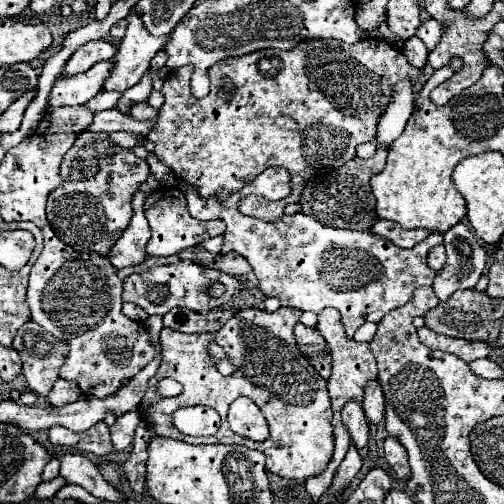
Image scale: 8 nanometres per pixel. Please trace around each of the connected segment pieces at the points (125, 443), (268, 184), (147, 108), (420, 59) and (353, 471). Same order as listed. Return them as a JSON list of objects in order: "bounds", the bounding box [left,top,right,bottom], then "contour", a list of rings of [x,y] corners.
[{"bounds":[110,410,140,450],"contour":[[[136,410],[132,412],[126,412],[126,414],[120,414],[114,422],[114,426],[110,426],[110,432],[112,432],[112,446],[114,450],[124,450],[132,444],[134,440],[134,430],[140,422],[140,414]]]},{"bounds":[182,168,442,338],"contour":[[[266,168],[224,202],[198,196],[194,186],[182,186],[182,190],[188,200],[188,212],[194,218],[220,218],[226,222],[228,228],[224,232],[222,252],[234,250],[250,262],[264,296],[276,296],[282,306],[310,312],[320,312],[326,306],[338,308],[346,338],[352,338],[364,322],[380,322],[390,310],[410,302],[414,290],[432,286],[436,276],[426,264],[426,256],[434,246],[442,244],[440,232],[432,232],[414,248],[404,250],[370,232],[330,228],[304,214],[286,214],[280,220],[266,222],[238,210],[238,200],[242,196],[254,194],[270,201],[284,198],[284,192],[290,192],[290,176],[286,168]]]},{"bounds":[128,102,158,120],"contour":[[[136,102],[128,108],[128,116],[134,120],[154,120],[158,114],[156,108],[152,108],[148,102]]]},{"bounds":[402,36,428,68],"contour":[[[416,36],[404,42],[404,50],[402,50],[402,52],[406,54],[406,58],[410,60],[412,66],[418,66],[418,68],[424,68],[424,66],[426,66],[426,54],[428,54],[428,48],[426,48],[424,42],[418,40]]]},{"bounds":[328,444,362,496],"contour":[[[352,444],[350,450],[348,450],[348,454],[346,454],[346,458],[344,458],[342,464],[340,464],[340,468],[336,470],[336,474],[334,474],[334,478],[332,478],[332,484],[328,486],[328,492],[330,492],[332,496],[334,496],[334,494],[342,494],[342,490],[344,490],[346,486],[350,486],[350,482],[352,482],[354,476],[358,474],[360,466],[362,466],[362,458],[360,458],[360,454],[356,452],[356,448],[354,448],[354,444]]]}]

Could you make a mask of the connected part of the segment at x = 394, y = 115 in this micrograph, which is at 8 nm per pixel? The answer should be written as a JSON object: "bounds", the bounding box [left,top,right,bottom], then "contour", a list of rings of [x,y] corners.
{"bounds":[376,82,412,148],"contour":[[[398,82],[398,86],[394,86],[394,98],[380,118],[376,144],[388,148],[402,134],[410,114],[412,114],[412,84]]]}

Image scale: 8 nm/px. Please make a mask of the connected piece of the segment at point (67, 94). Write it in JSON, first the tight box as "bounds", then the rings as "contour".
{"bounds":[48,60,112,106],"contour":[[[112,60],[98,62],[90,70],[74,76],[58,76],[50,96],[48,106],[78,106],[86,104],[90,98],[94,98],[102,90],[102,82],[106,74],[110,72]]]}

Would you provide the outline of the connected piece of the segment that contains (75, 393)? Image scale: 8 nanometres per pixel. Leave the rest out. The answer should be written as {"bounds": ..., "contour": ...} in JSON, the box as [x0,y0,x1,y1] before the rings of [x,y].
{"bounds":[47,378,82,406],"contour":[[[59,378],[51,388],[47,401],[52,406],[64,406],[64,404],[70,404],[70,402],[78,400],[80,392],[82,390],[74,382],[68,382],[64,378]]]}

